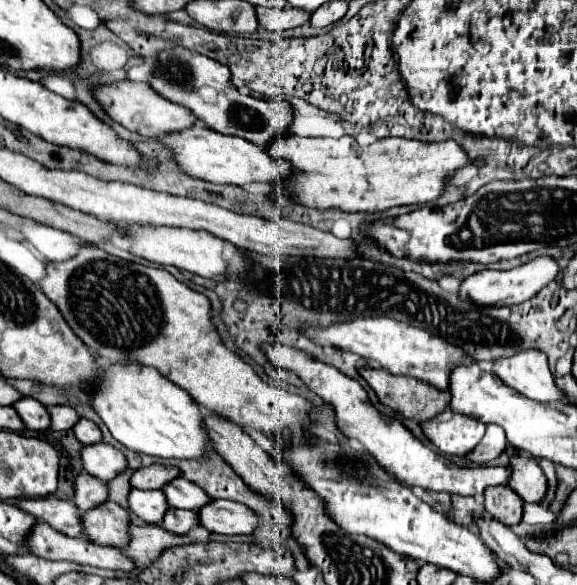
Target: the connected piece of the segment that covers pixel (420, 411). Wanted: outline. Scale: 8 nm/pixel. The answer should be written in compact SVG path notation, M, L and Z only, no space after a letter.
M359 368L359 374L375 390L381 404L393 408L397 414L401 414L405 418L413 418L417 422L427 422L427 420L439 416L445 408L449 408L451 392L441 392L427 382L415 380L415 378L409 378L409 376L393 376L391 372L385 372L383 368Z

